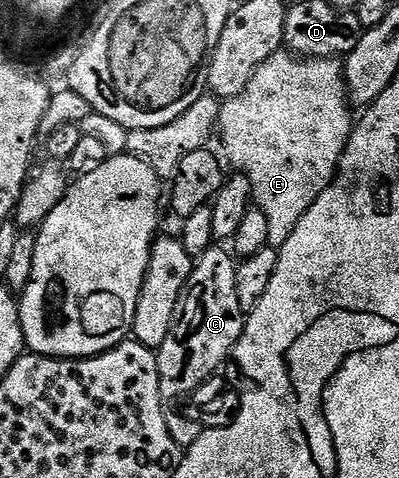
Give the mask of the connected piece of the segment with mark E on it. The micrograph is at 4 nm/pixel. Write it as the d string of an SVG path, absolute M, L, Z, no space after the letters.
M278 51L251 75L251 83L239 95L228 98L221 107L219 141L225 144L224 156L240 171L253 188L256 208L267 215L269 245L280 247L295 231L295 223L307 215L311 203L337 174L337 165L353 134L354 114L349 114L349 88L345 86L345 66L336 57L298 57Z

